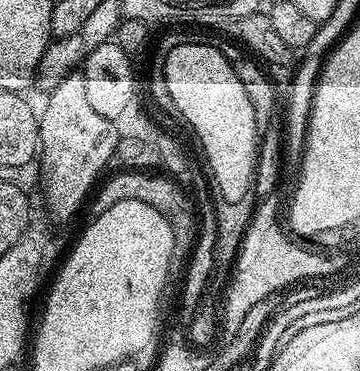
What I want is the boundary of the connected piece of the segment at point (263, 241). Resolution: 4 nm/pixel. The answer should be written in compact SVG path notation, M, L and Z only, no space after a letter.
M259 204L254 209L221 296L222 331L234 334L237 326L241 326L241 318L245 318L245 314L249 314L249 310L253 310L261 298L269 298L269 294L290 289L290 284L299 284L310 276L331 276L339 271L335 260L315 260L314 255L299 252L297 245L291 247L279 232L275 232L275 224L271 224L271 208Z

